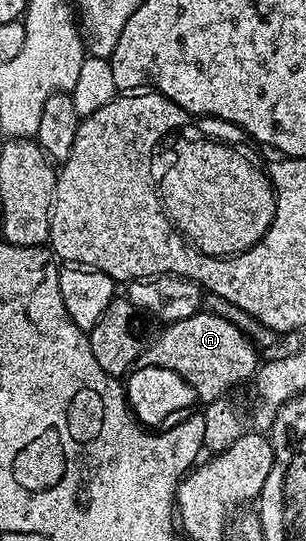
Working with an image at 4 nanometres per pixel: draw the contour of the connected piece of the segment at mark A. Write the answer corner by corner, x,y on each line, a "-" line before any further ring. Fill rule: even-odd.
201,309
194,317
169,323
163,330
164,332
149,347
147,344
143,348
143,365
173,370
193,388
195,398
201,404
207,405
216,400
223,400
235,383
244,383
247,379
249,382
257,372
256,347
242,333
242,329
230,325
226,317
214,317

